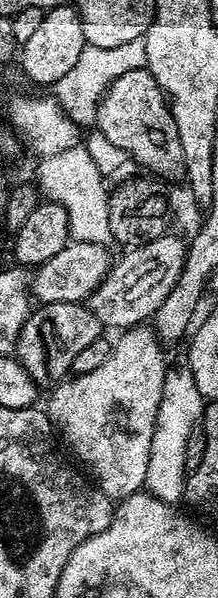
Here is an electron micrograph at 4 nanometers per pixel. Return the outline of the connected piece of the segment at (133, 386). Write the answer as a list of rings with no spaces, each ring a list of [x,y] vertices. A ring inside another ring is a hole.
[[[141,324],[127,329],[119,338],[122,339],[113,343],[108,360],[104,360],[100,368],[92,372],[74,374],[53,387],[49,391],[50,406],[48,405],[50,421],[60,431],[64,442],[66,437],[67,444],[74,449],[73,457],[78,457],[83,462],[83,467],[91,466],[94,469],[93,481],[111,500],[127,498],[139,493],[144,487],[157,409],[160,408],[168,369],[168,361],[166,362],[165,356],[162,355],[163,343],[159,342],[153,329]]]

